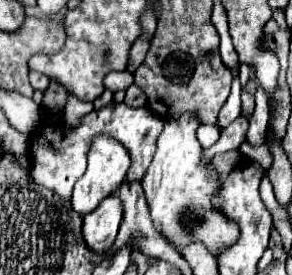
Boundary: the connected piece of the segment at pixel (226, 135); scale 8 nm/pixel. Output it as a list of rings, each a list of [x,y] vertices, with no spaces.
[[[236,118],[230,126],[226,126],[220,134],[220,140],[206,148],[204,150],[204,156],[202,156],[202,162],[210,162],[216,154],[222,154],[222,152],[228,152],[228,150],[236,150],[244,140],[246,140],[246,130],[248,130],[248,120],[246,118]]]

